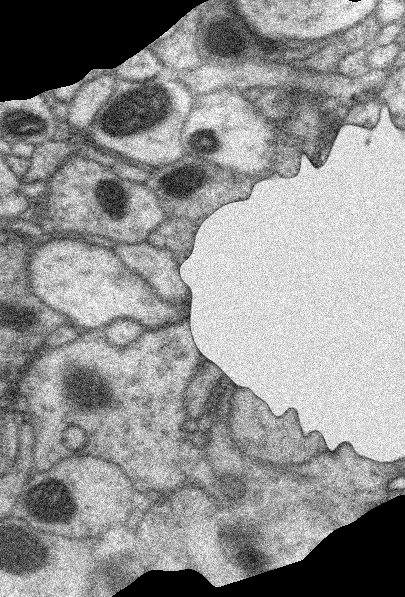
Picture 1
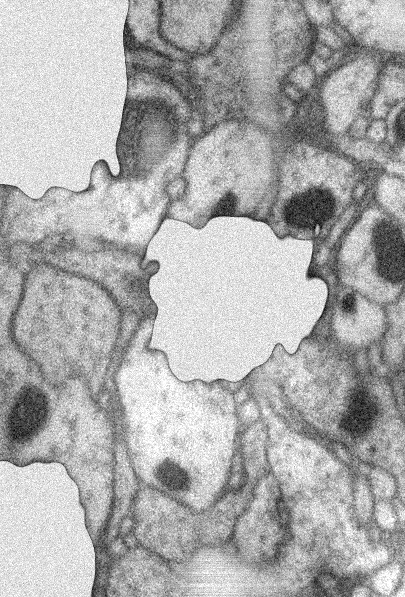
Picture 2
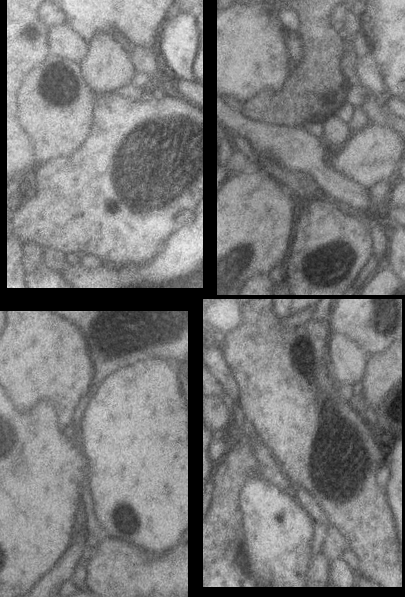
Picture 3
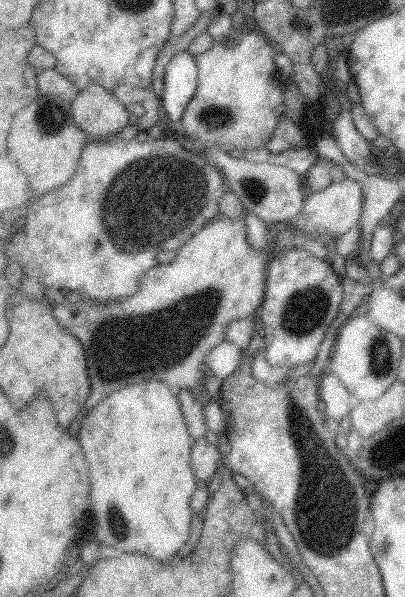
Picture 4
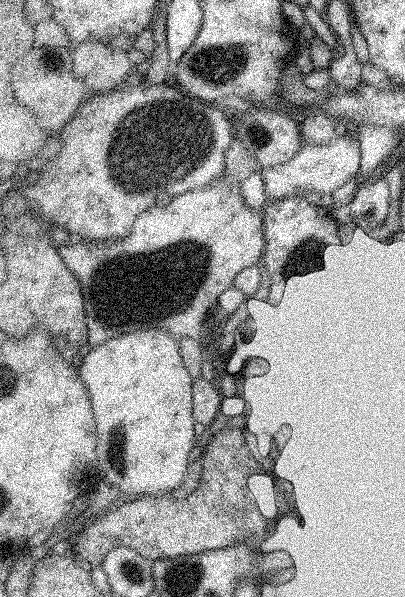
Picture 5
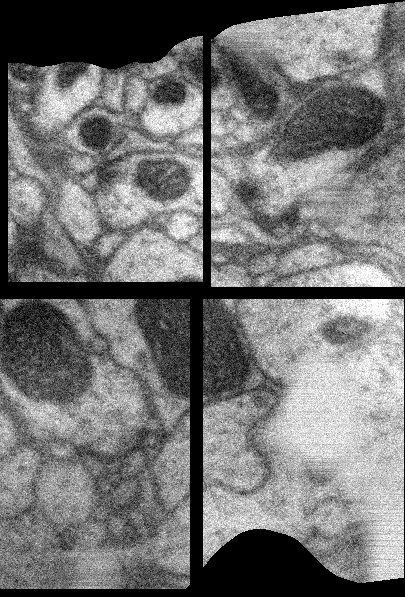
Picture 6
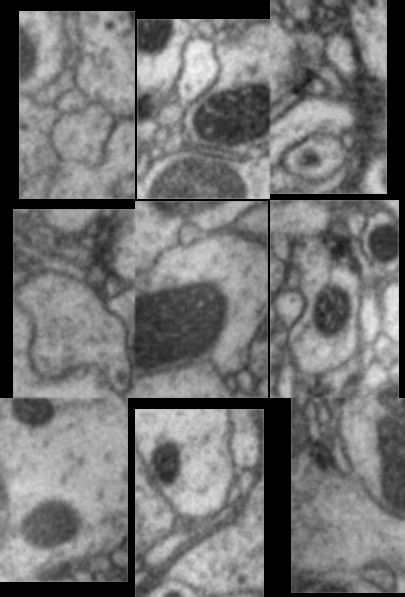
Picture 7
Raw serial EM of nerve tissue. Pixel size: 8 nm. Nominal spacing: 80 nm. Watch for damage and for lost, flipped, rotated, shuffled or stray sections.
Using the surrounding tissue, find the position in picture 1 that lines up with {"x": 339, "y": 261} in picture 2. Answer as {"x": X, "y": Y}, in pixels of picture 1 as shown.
{"x": 156, "y": 154}

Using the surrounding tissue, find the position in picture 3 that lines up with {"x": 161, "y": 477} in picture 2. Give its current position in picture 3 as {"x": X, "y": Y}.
{"x": 114, "y": 525}

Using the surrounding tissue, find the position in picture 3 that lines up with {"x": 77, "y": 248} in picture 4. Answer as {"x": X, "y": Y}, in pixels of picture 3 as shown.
{"x": 94, "y": 210}

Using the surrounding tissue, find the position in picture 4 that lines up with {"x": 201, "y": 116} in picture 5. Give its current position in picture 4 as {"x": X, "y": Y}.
{"x": 203, "y": 171}

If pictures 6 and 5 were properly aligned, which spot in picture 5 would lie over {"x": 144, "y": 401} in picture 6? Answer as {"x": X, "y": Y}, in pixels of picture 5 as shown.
{"x": 99, "y": 231}

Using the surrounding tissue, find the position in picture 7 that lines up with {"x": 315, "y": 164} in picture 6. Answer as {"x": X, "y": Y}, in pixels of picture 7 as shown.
{"x": 358, "y": 444}

